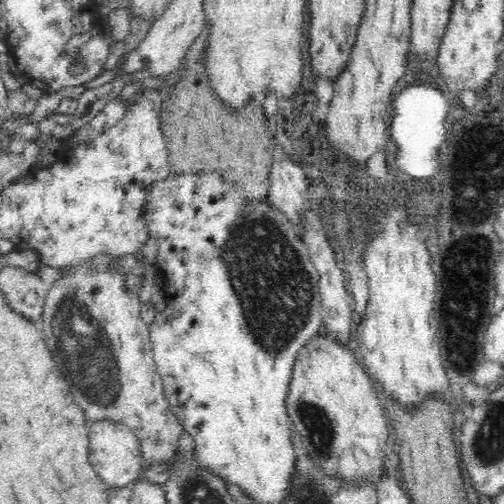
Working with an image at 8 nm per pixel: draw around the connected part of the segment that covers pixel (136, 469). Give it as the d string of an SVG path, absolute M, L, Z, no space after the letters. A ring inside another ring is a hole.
M93 421L90 423L88 437L89 461L98 476L110 487L123 487L134 483L143 470L144 457L140 453L138 438L123 423L114 421Z

